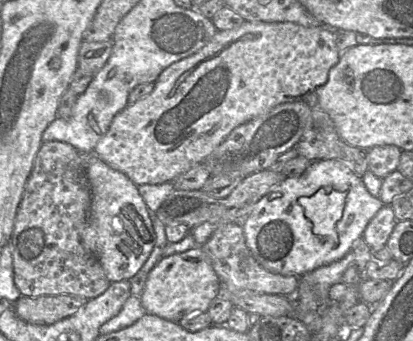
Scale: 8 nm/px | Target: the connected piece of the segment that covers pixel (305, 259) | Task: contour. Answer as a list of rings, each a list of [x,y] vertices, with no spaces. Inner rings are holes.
[[[336,159],[318,160],[311,162],[302,175],[287,177],[273,186],[255,204],[242,222],[242,228],[248,248],[262,267],[284,276],[300,277],[342,259],[351,251],[353,242],[363,236],[368,223],[383,205],[368,192],[362,178],[350,166]]]

